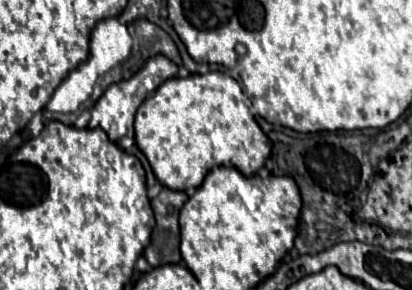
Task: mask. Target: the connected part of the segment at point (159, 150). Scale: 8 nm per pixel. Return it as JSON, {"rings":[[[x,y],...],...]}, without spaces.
{"rings":[[[211,71],[205,75],[189,75],[185,79],[173,77],[167,79],[163,85],[159,85],[155,93],[149,95],[137,109],[134,137],[137,147],[149,159],[155,177],[165,187],[185,192],[188,196],[187,201],[195,195],[195,191],[203,185],[203,181],[213,169],[221,165],[233,165],[235,169],[241,169],[241,173],[245,175],[259,175],[271,153],[271,141],[251,115],[241,91],[241,83],[221,71]]]}

